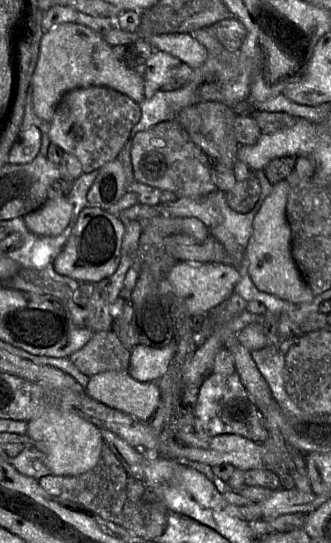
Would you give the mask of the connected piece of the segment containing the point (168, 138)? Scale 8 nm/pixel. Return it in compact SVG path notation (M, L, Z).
M178 121L159 122L131 138L130 157L134 181L173 192L177 197L205 197L217 188L211 180L211 159L189 138Z

